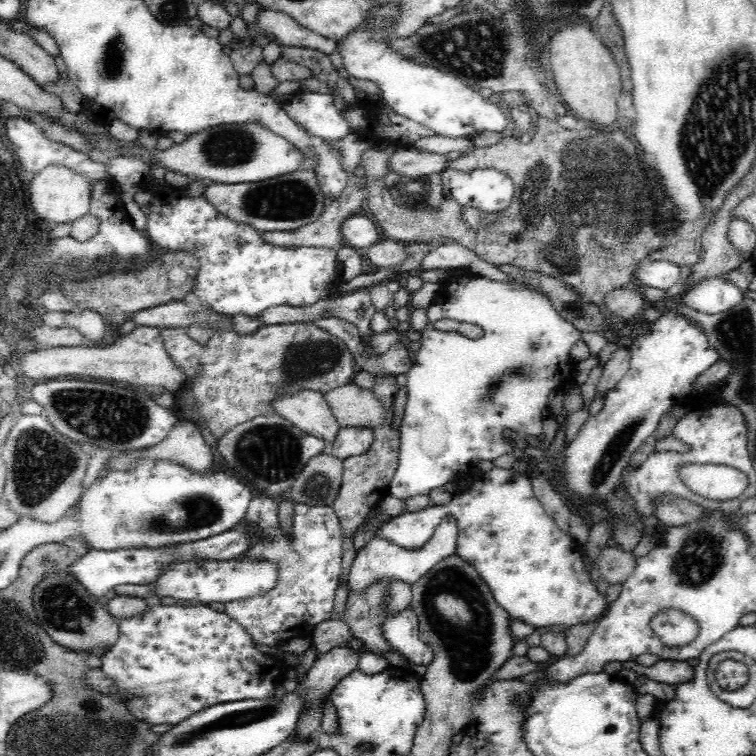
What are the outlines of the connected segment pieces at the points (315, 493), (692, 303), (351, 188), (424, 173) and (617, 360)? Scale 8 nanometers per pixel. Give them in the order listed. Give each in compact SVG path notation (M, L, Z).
M329 451L318 454L304 466L288 490L295 503L332 506L341 486L343 461Z
M724 276L704 280L698 286L693 286L682 296L682 301L698 312L713 315L735 307L744 296L745 294Z
M350 175L350 180L344 188L344 194L332 199L330 207L325 208L325 212L320 216L320 219L313 224L302 226L298 230L274 230L274 232L260 231L260 236L264 242L272 246L280 247L294 247L294 246L315 246L315 247L328 247L336 251L342 248L346 242L343 239L340 228L342 224L351 217L361 213L363 201L368 191L368 178L357 178L355 175Z
M398 147L389 156L387 161L389 173L394 171L400 173L402 179L418 180L427 179L434 173L442 173L445 167L449 166L447 156L442 154L431 154L409 147Z
M628 345L616 346L610 359L603 365L603 371L596 387L595 397L605 396L609 390L616 386L617 382L628 372L630 366L630 349Z

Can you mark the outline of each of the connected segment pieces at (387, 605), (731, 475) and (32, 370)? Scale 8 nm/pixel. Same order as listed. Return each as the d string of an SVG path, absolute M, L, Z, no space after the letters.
M380 579L365 589L350 591L345 604L345 611L342 616L344 623L350 627L354 638L364 643L364 650L374 652L378 655L399 654L393 650L384 637L382 626L385 624L386 616L400 614L400 610L411 606L413 594L410 584L398 579Z
M682 465L678 474L692 492L717 501L738 498L748 486L744 472L726 465Z
M137 326L132 332L124 336L118 336L113 340L109 340L104 345L88 346L84 344L73 347L52 347L49 349L40 347L36 351L30 351L22 356L20 367L23 377L28 378L32 383L38 381L46 381L48 379L62 378L63 375L81 374L82 376L95 376L104 379L112 379L124 381L130 384L130 387L149 385L154 388L164 388L166 391L178 393L182 389L182 384L186 382L186 375L180 367L176 367L176 363L172 361L170 354L164 348L159 329L150 326Z

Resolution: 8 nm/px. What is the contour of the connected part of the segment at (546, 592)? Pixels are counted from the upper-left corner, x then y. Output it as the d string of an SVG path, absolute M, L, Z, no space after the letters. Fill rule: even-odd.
M494 467L487 472L478 473L471 489L454 497L448 504L431 504L427 509L415 513L402 512L400 516L382 524L378 528L378 534L391 539L404 549L416 549L430 540L442 519L449 517L457 520L459 528L455 553L471 563L488 585L496 602L504 607L513 619L542 631L555 627L563 629L576 624L592 623L596 621L598 614L608 608L606 595L596 589L595 573L588 573L587 567L584 566L578 543L546 514L532 490L527 472L522 473L518 467Z

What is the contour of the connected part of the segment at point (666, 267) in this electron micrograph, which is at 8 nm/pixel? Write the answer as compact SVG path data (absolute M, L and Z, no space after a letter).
M649 259L648 264L639 265L635 269L636 281L644 286L667 291L680 278L679 264L673 262L654 261Z

